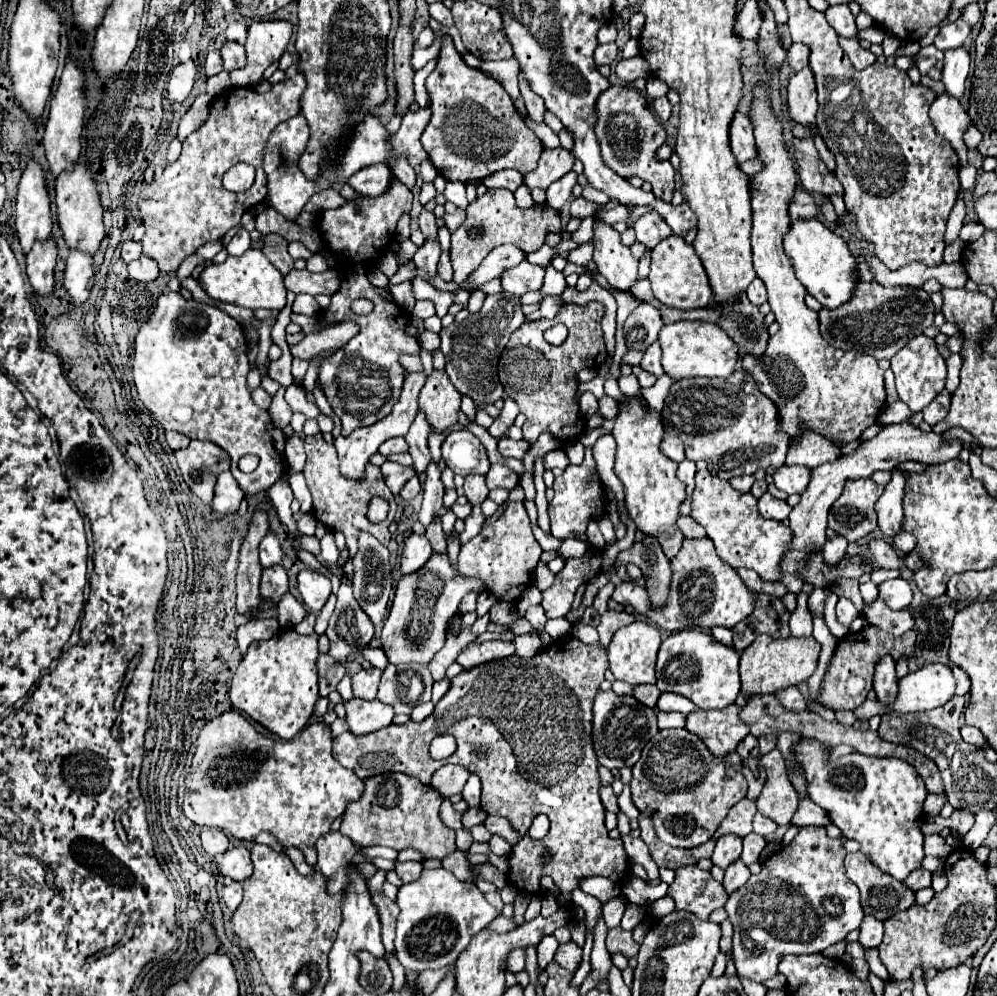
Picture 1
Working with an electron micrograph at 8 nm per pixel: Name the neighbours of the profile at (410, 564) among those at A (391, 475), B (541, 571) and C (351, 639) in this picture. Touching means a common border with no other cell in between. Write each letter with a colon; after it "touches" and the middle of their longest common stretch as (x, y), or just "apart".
A: apart
B: apart
C: apart

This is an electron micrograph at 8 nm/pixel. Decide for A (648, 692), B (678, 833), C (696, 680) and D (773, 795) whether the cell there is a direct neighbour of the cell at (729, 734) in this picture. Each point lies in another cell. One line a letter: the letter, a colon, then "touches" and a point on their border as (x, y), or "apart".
A: apart
B: touches (703, 743)
C: touches (715, 709)
D: apart

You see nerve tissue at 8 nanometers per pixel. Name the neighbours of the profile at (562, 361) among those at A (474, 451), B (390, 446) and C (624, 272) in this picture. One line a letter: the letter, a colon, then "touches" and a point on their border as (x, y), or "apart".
A: apart
B: apart
C: apart

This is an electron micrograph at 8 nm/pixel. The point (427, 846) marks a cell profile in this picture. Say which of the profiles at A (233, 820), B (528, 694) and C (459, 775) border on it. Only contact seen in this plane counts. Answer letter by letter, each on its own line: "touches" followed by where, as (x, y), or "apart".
A: touches (358, 797)
B: touches (399, 772)
C: touches (437, 790)

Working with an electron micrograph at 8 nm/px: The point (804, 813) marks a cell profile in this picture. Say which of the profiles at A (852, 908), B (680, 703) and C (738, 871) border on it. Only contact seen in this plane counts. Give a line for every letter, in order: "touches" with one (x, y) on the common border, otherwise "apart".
A: touches (813, 825)
B: apart
C: apart

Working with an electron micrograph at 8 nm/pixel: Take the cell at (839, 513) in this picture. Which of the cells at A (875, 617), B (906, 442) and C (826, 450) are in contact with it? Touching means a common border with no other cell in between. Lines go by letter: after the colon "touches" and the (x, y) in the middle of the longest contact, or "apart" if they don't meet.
A: apart
B: touches (840, 494)
C: apart

